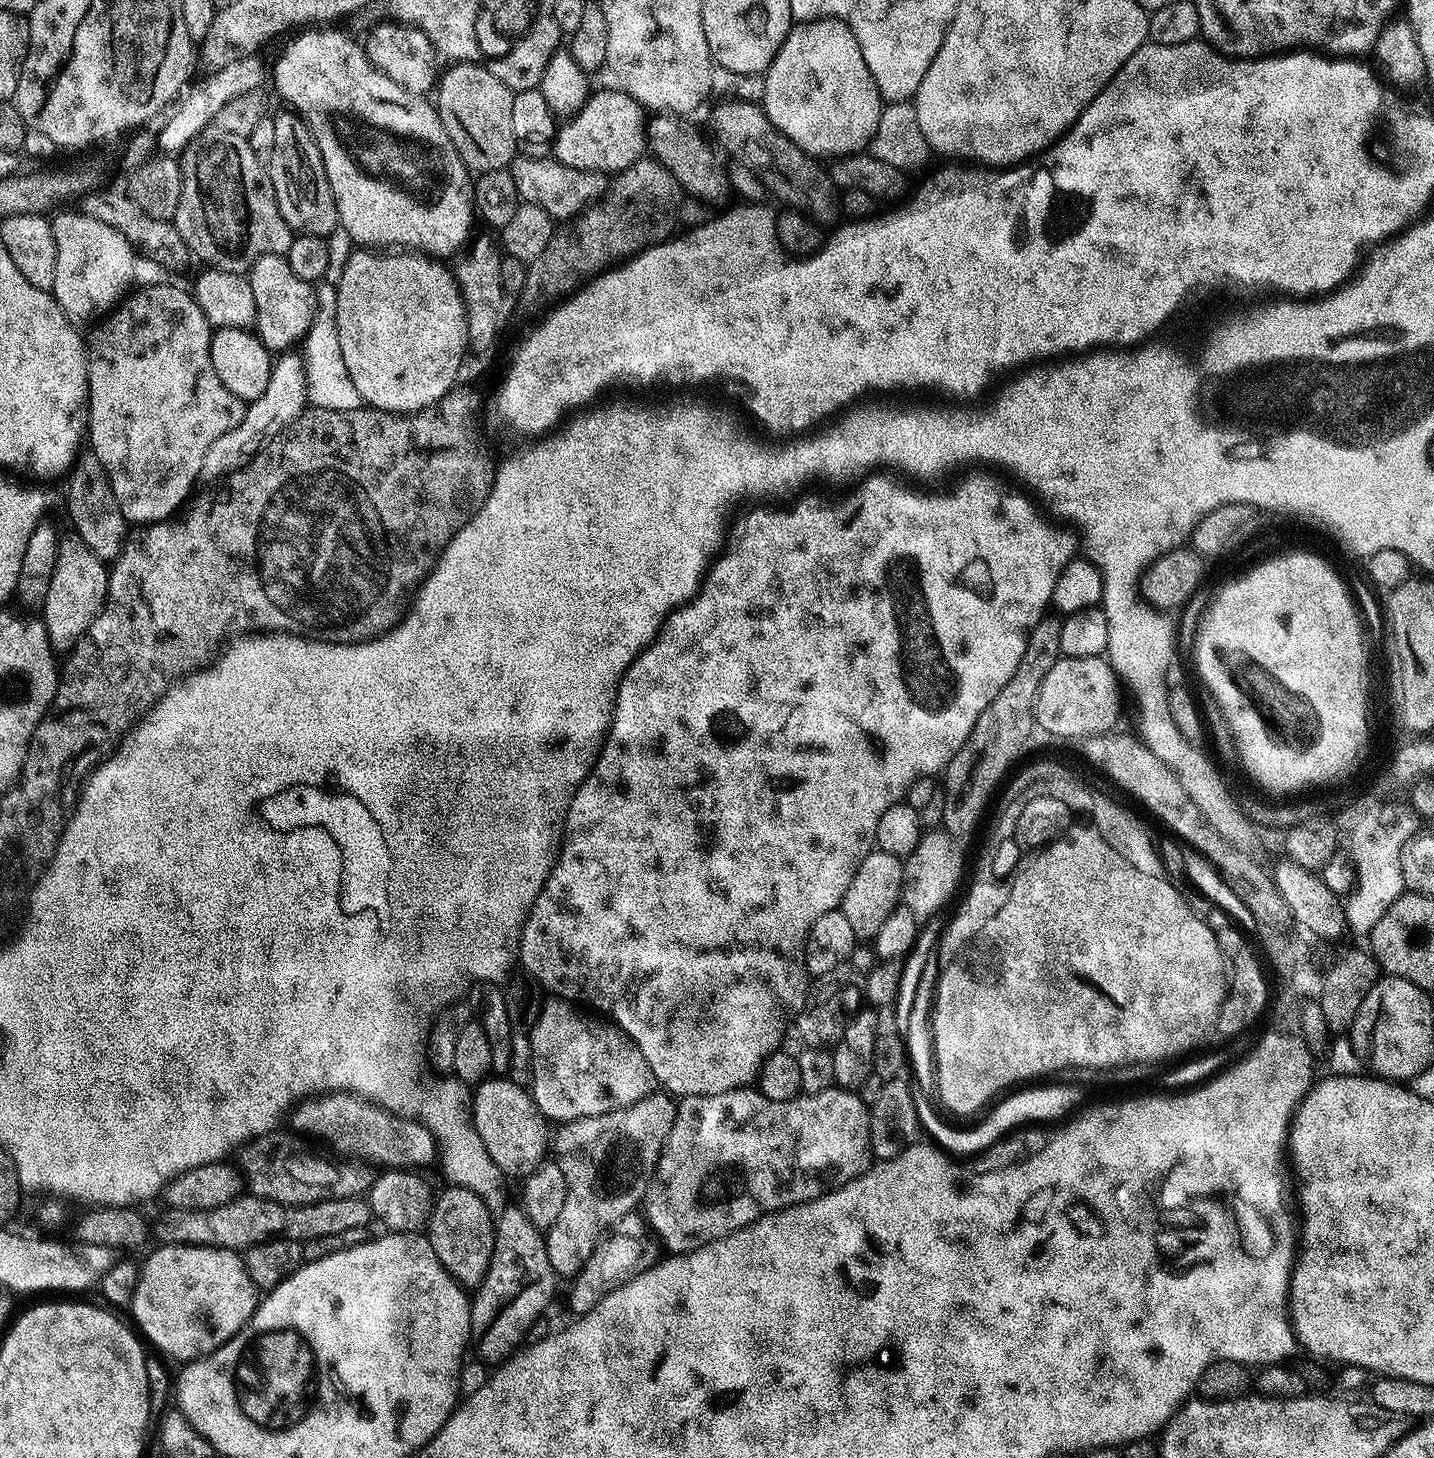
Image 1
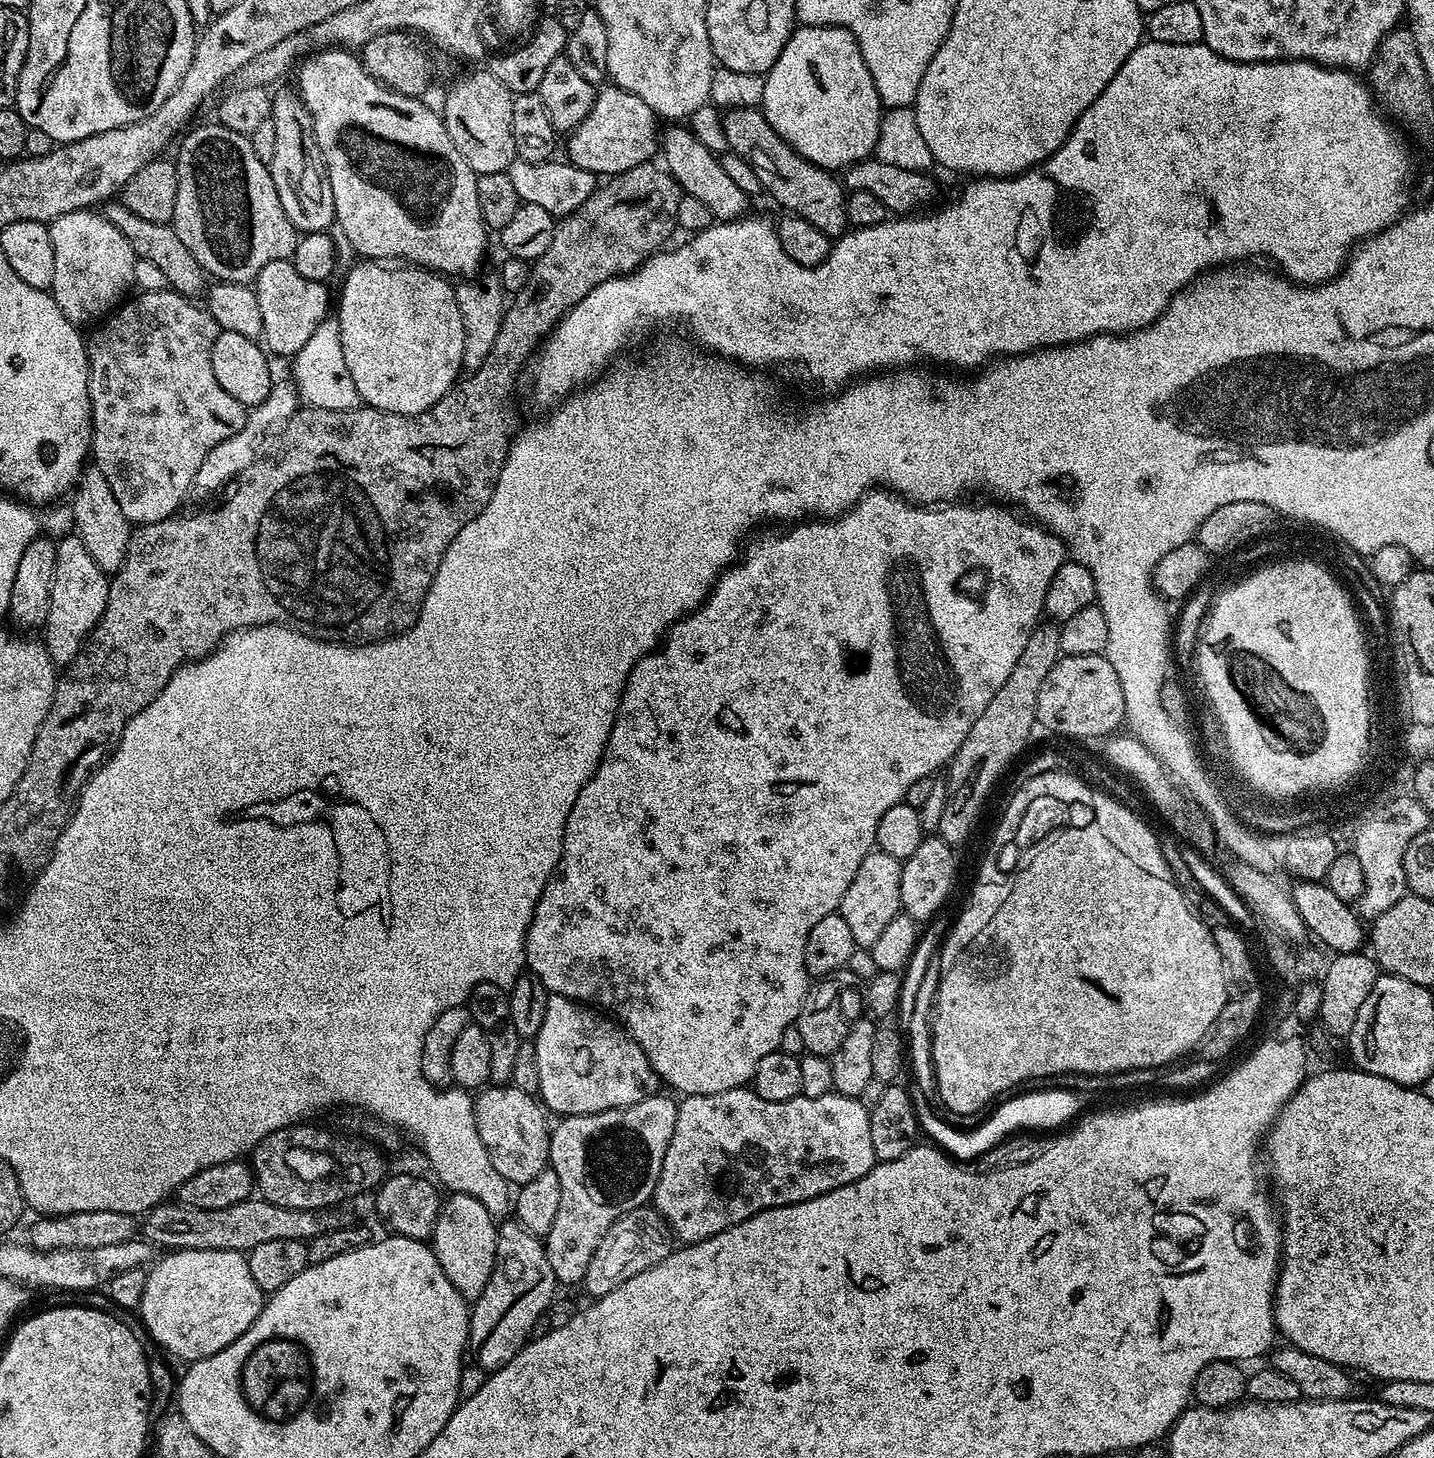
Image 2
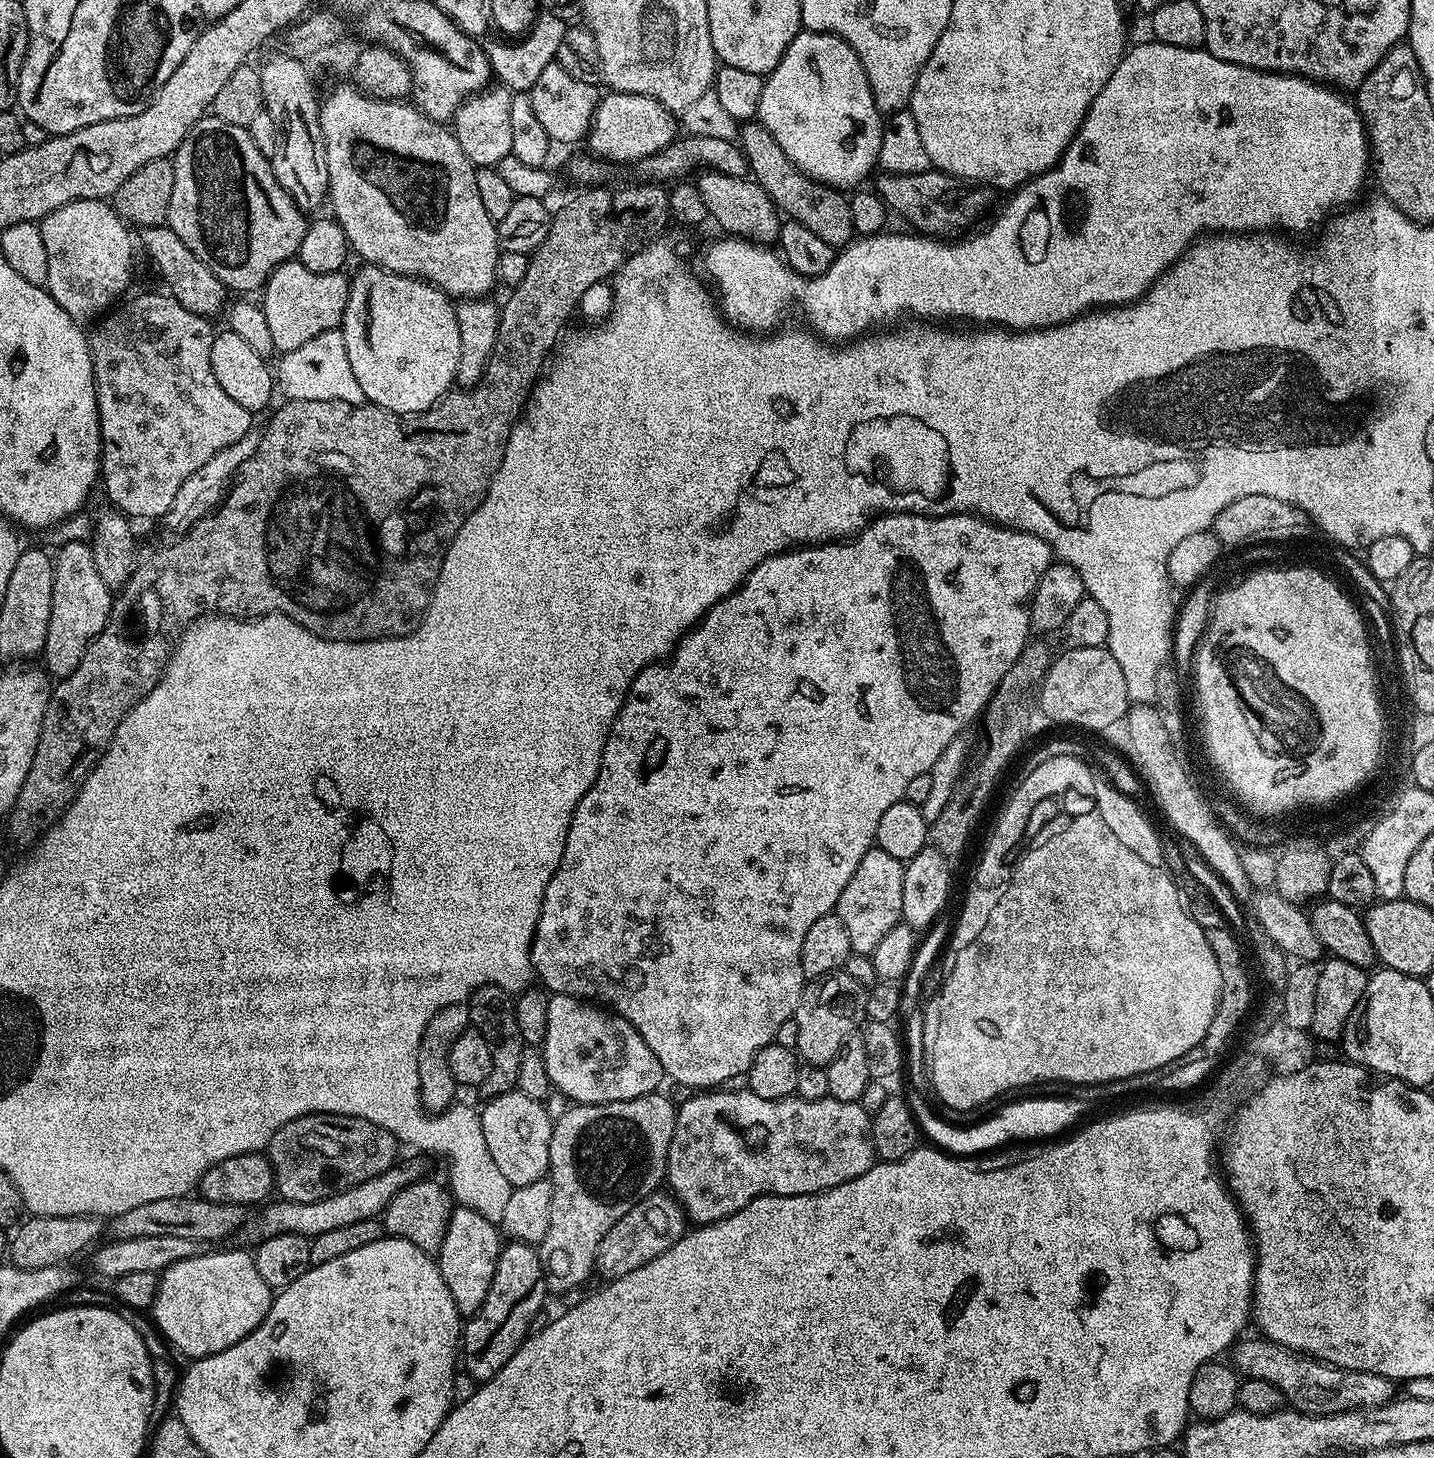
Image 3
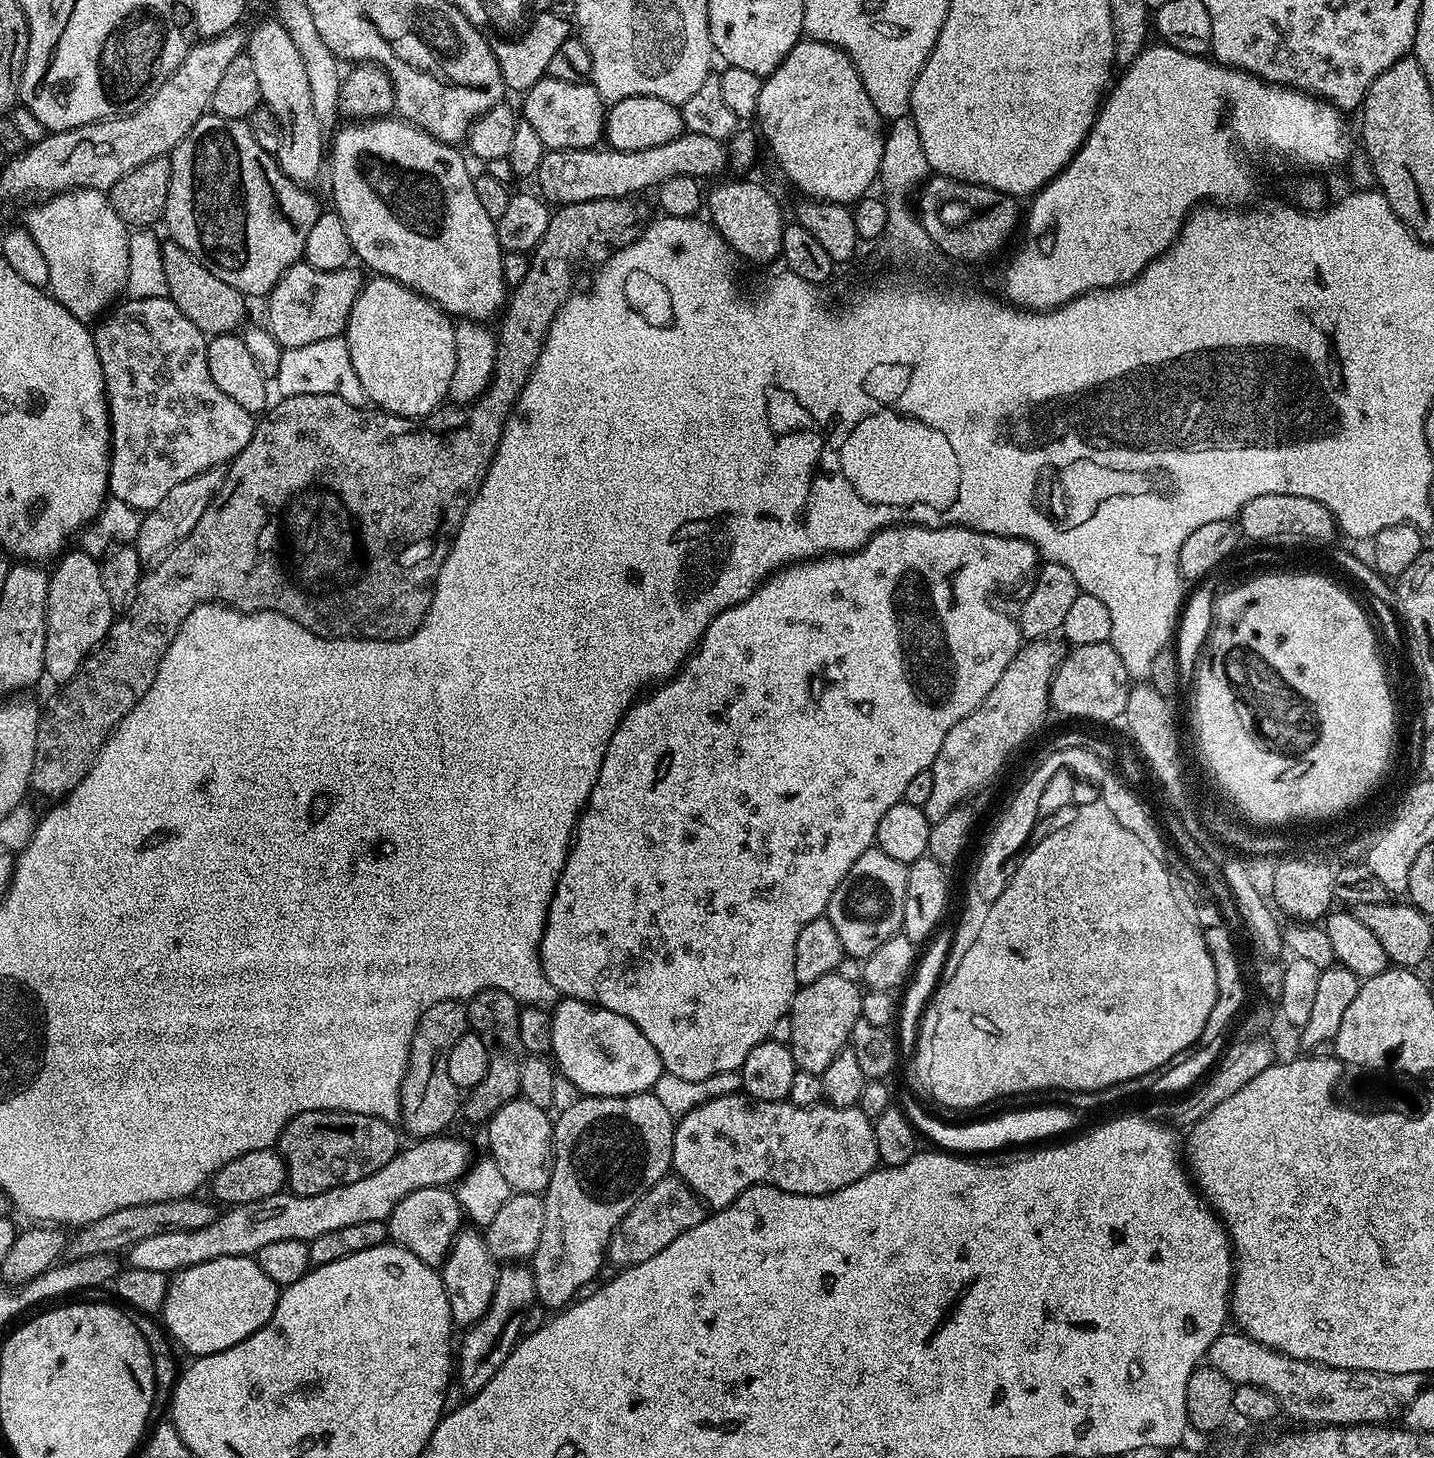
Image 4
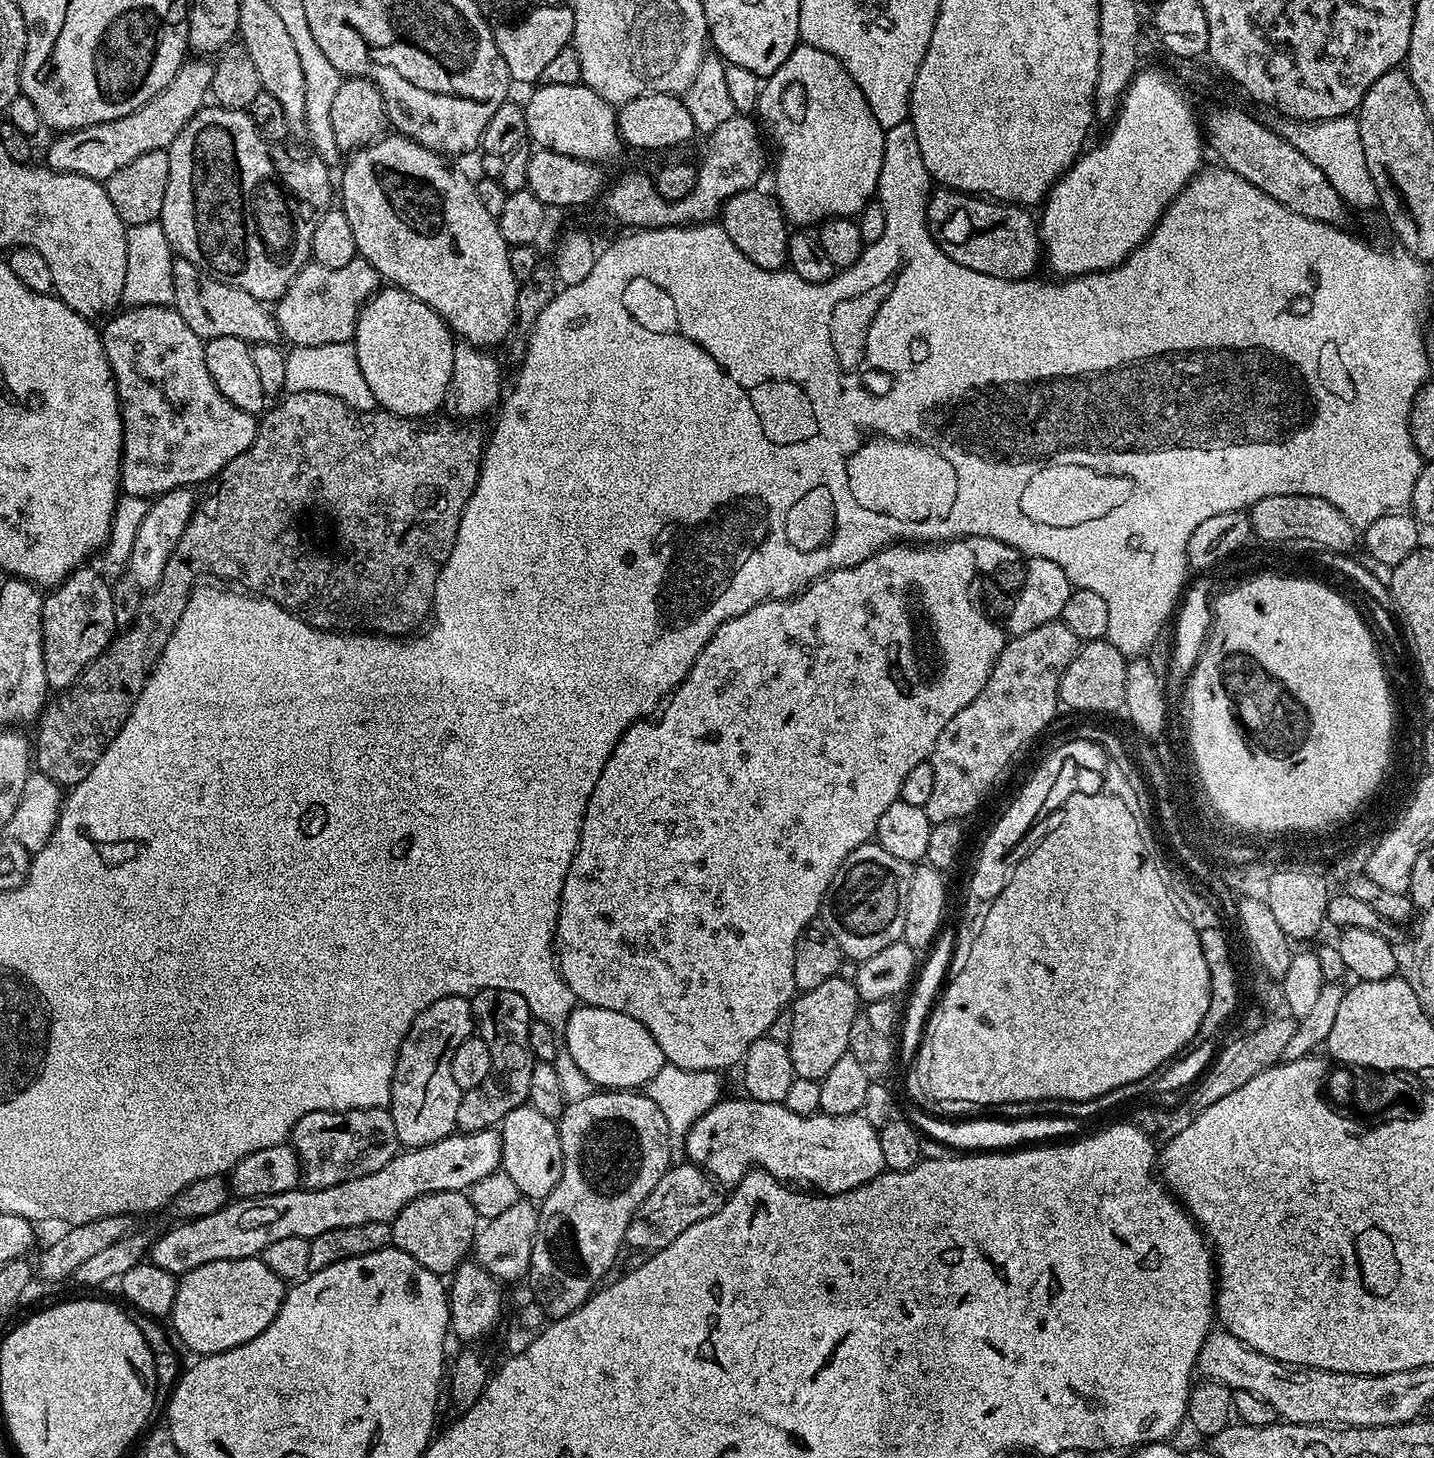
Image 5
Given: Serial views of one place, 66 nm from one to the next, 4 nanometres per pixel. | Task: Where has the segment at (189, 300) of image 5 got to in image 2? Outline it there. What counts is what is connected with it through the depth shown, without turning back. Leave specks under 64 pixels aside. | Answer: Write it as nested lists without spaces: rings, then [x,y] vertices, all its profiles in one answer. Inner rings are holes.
[[[123,202],[105,203],[102,214],[122,233],[126,242],[130,242],[130,246],[139,259],[154,262],[154,266],[158,266],[162,270],[162,274],[166,274],[166,282],[171,291],[189,298],[196,298],[200,291],[200,295],[205,291],[206,273],[194,258],[194,254],[190,254],[190,250],[186,250],[186,245],[182,243],[182,238],[178,238],[171,223],[146,222],[146,218],[138,218],[138,214],[126,210]]]

